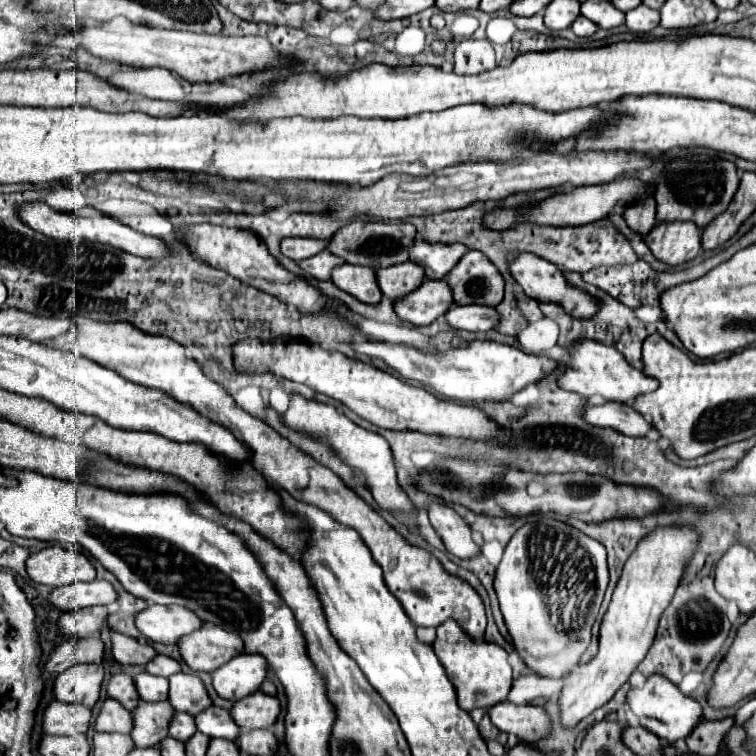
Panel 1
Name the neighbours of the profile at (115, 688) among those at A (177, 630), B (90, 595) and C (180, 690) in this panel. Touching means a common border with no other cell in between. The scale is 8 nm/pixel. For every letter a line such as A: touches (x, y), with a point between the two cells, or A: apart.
A: apart
B: apart
C: apart

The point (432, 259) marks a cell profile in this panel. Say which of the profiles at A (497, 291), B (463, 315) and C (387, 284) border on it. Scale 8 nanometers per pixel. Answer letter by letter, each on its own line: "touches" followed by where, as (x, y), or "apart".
A: touches (455, 264)
B: apart
C: touches (419, 265)

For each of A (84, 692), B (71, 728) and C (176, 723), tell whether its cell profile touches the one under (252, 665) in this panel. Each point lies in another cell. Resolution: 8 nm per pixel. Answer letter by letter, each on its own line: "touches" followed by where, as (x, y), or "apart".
A: apart
B: apart
C: apart

